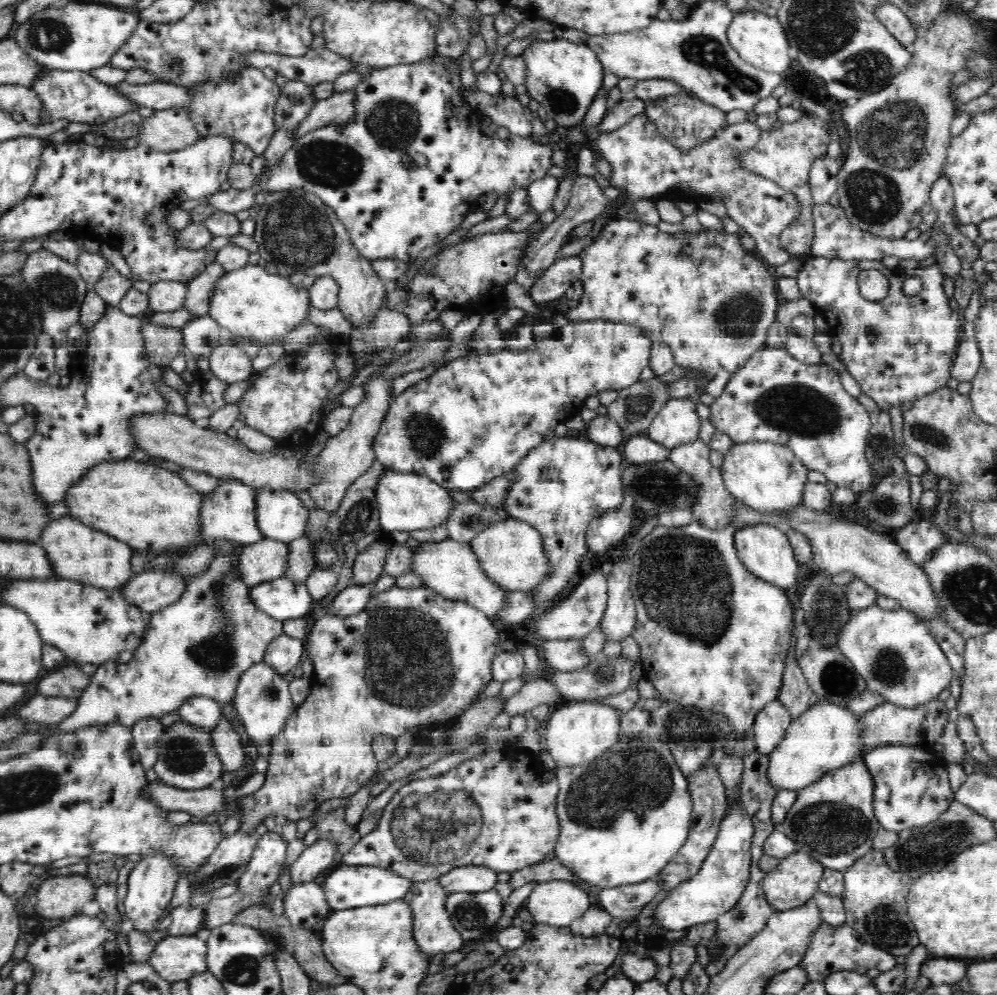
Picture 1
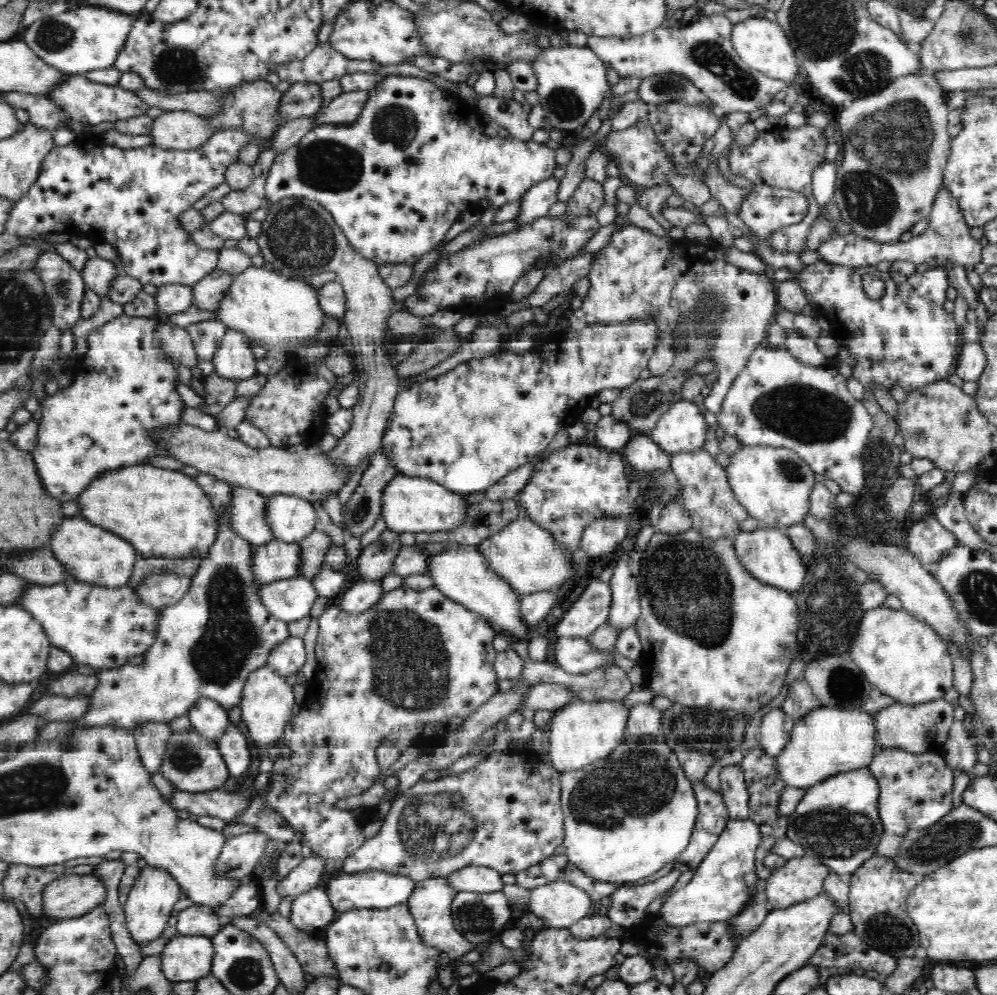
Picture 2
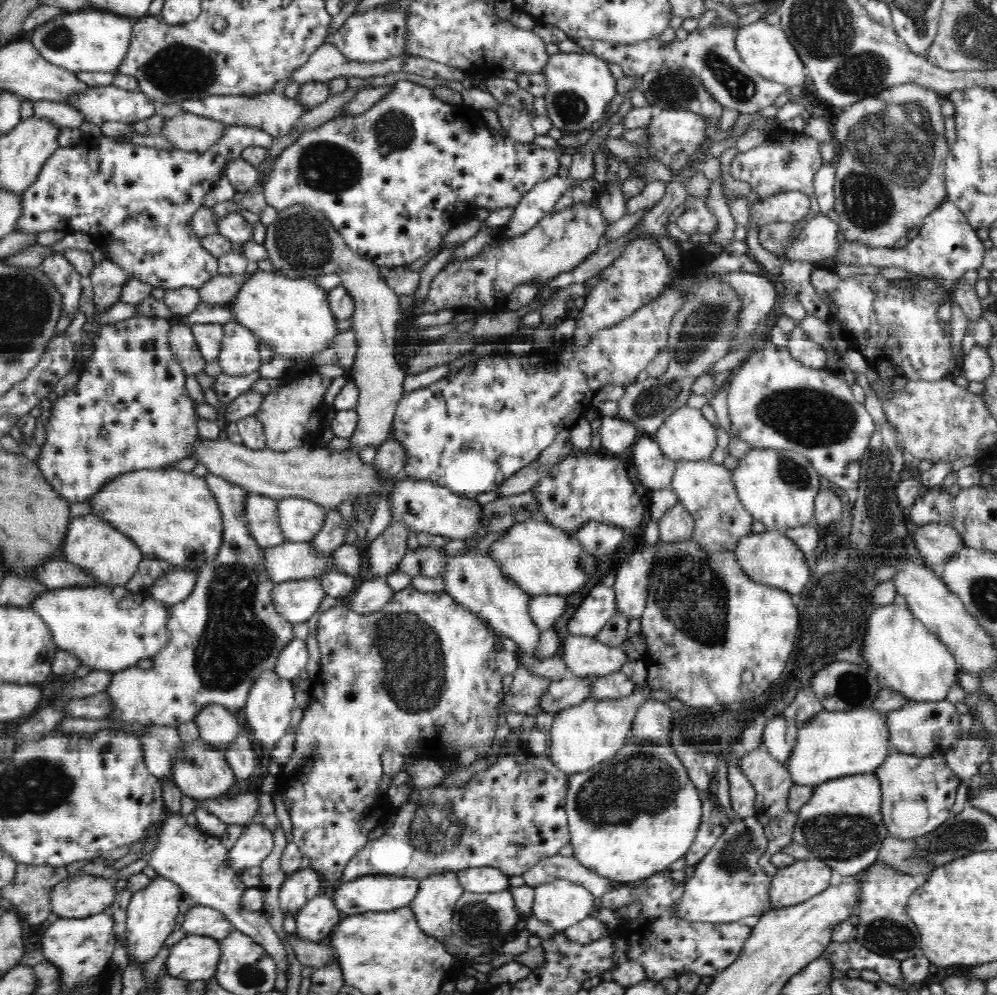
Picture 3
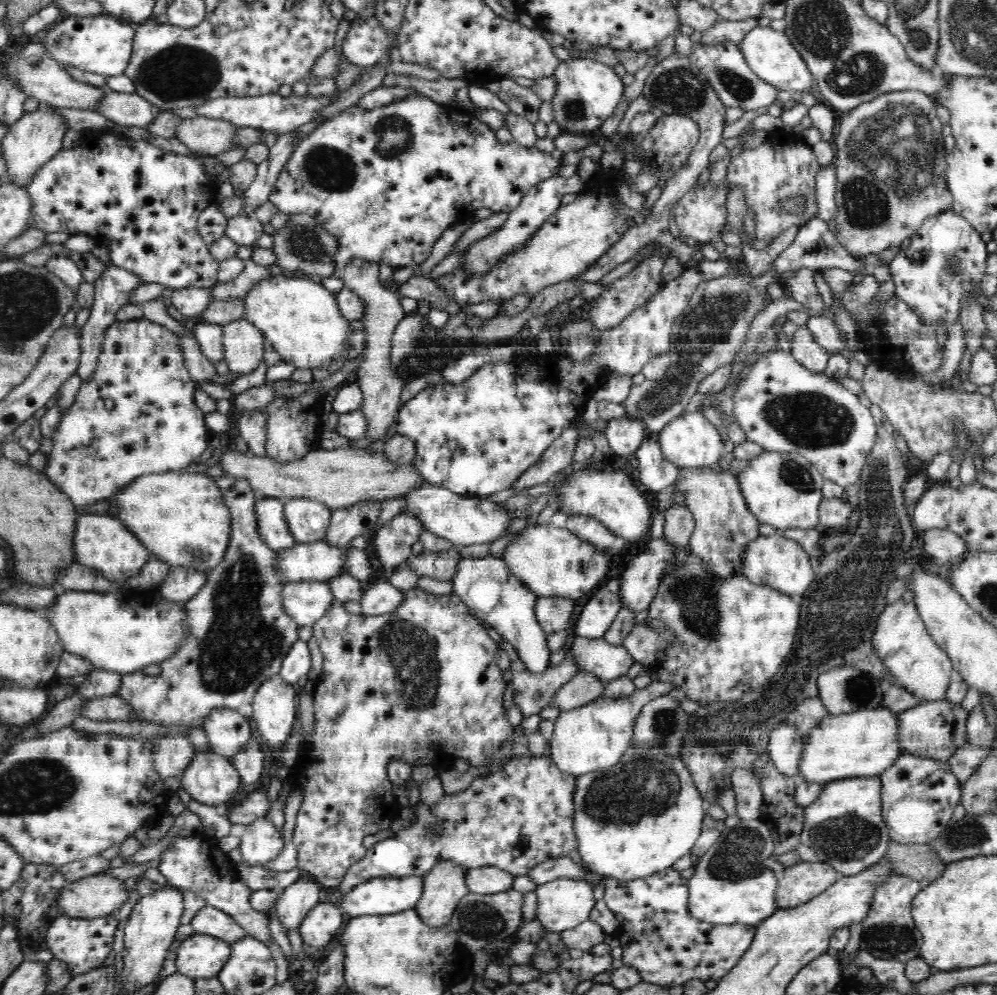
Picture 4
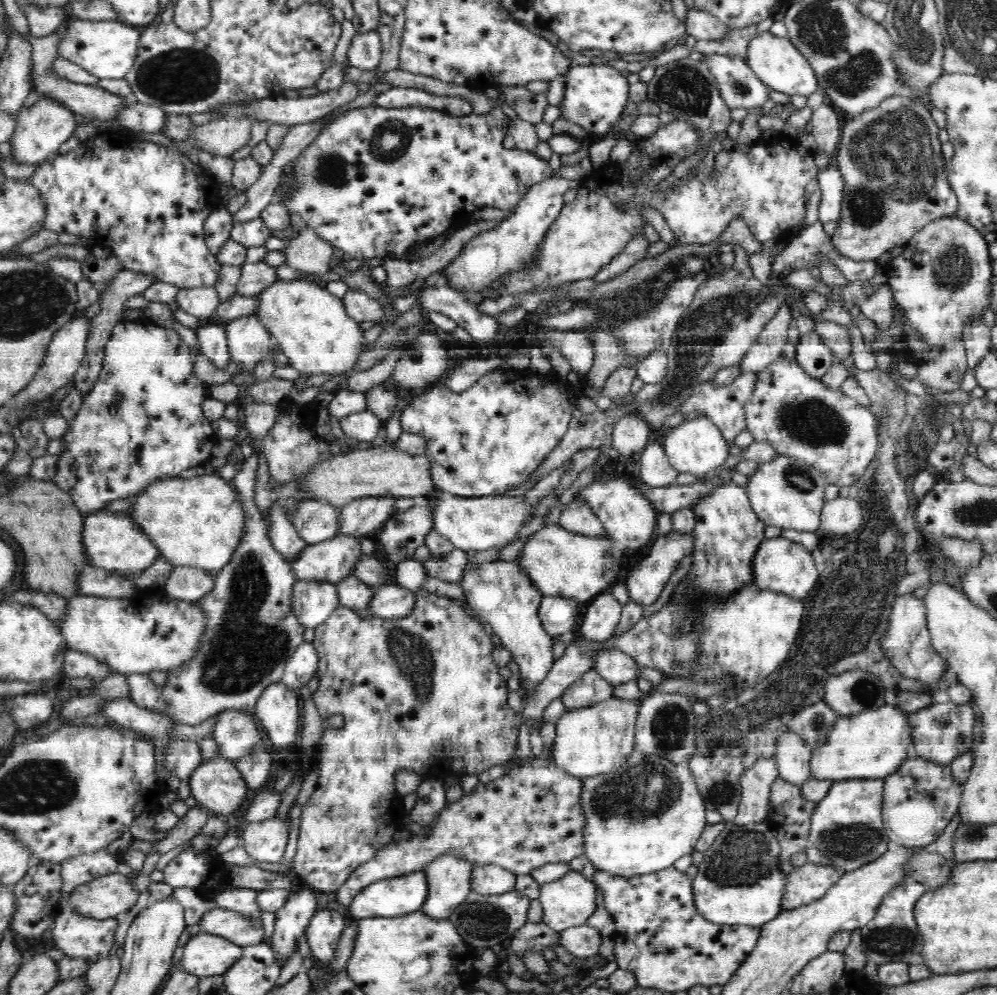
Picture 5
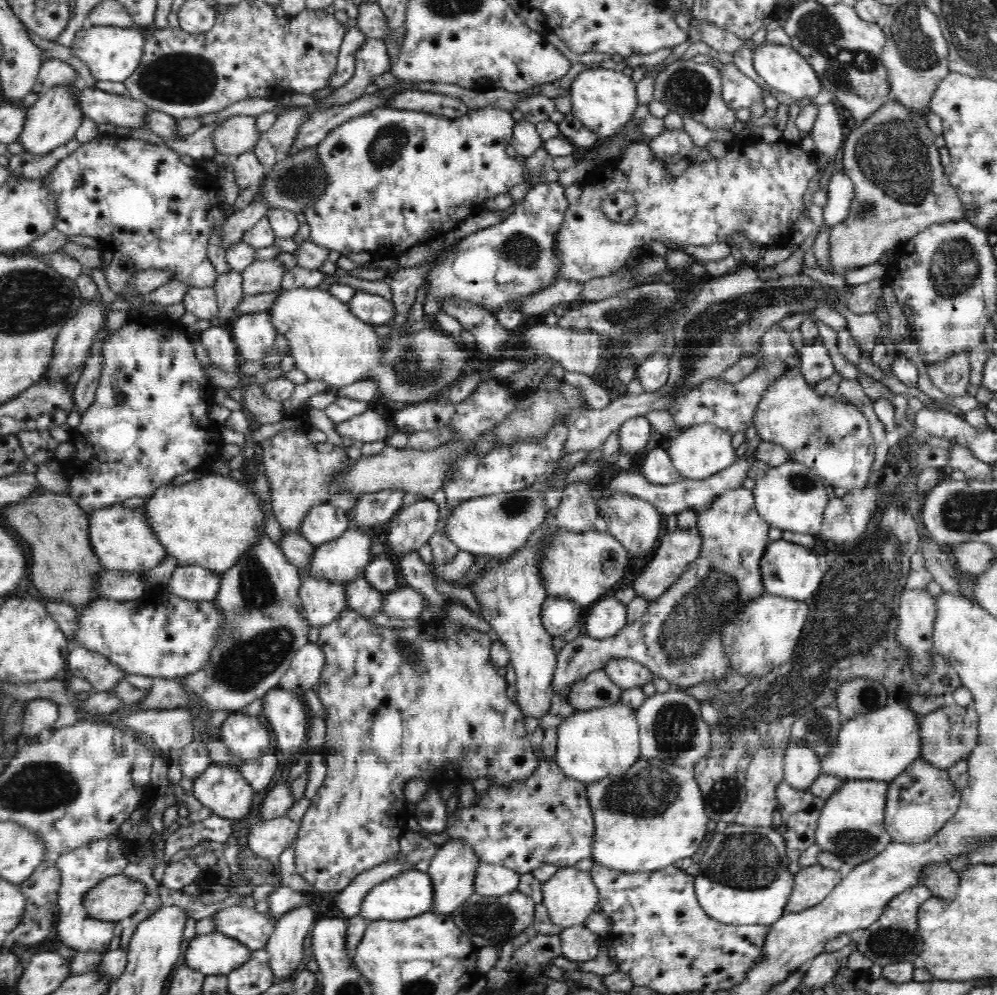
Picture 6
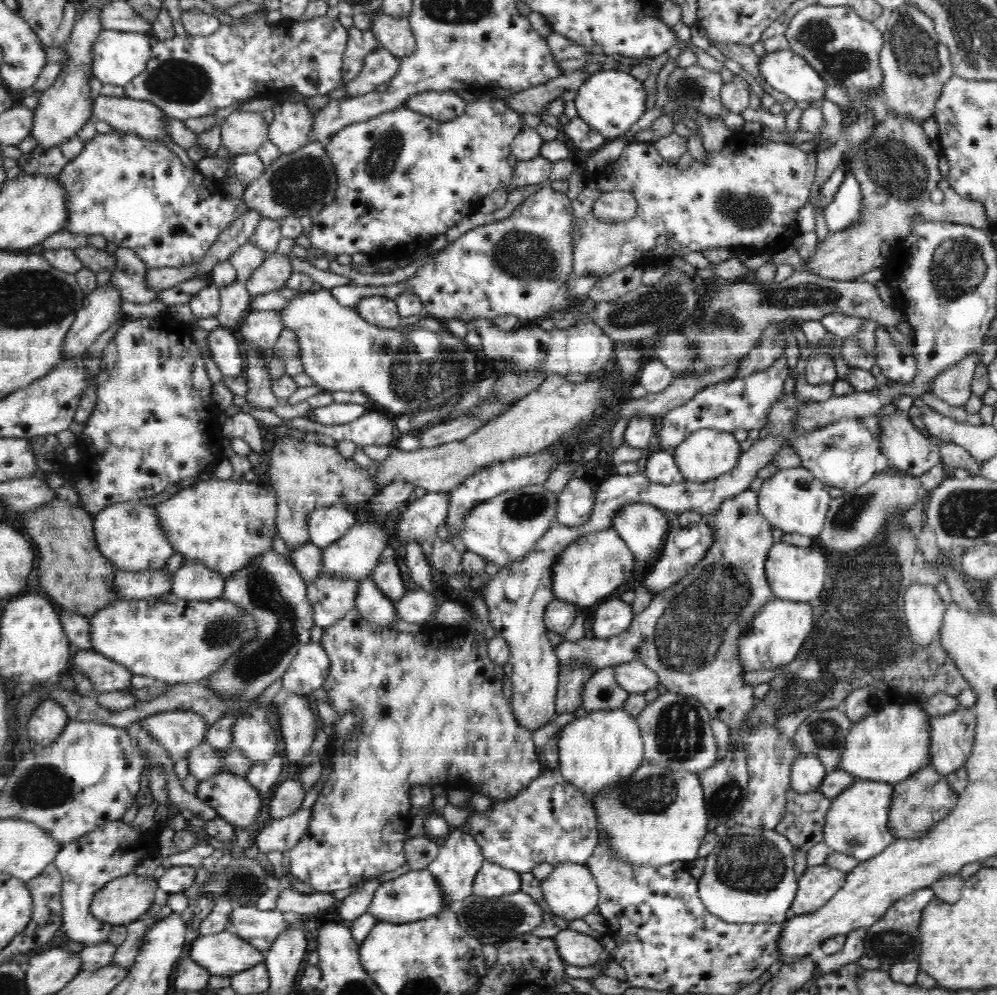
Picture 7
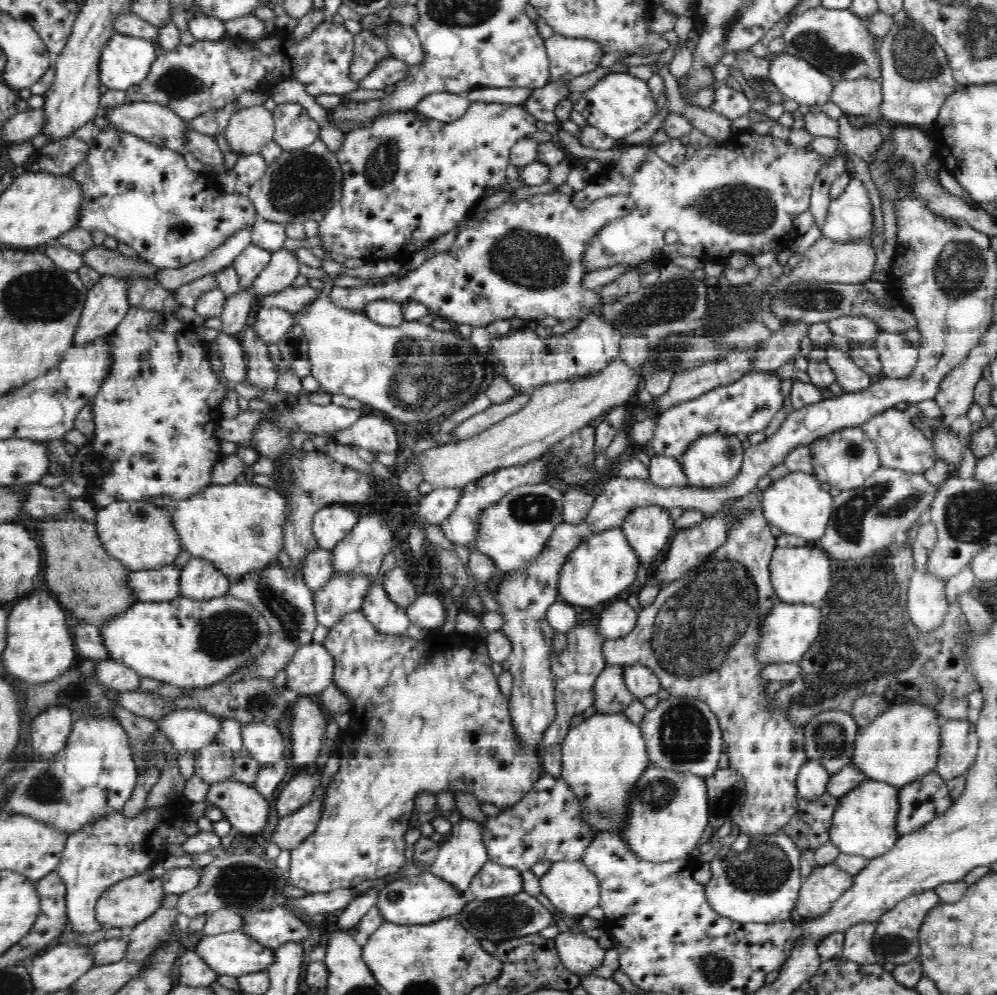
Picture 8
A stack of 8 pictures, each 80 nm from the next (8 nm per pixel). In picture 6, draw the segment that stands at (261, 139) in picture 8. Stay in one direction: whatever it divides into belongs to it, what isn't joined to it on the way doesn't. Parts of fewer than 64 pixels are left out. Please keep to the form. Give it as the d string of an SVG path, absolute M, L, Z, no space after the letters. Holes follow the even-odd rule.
M236 115L228 117L212 132L212 142L216 152L232 158L252 151L261 140L256 130L256 117Z

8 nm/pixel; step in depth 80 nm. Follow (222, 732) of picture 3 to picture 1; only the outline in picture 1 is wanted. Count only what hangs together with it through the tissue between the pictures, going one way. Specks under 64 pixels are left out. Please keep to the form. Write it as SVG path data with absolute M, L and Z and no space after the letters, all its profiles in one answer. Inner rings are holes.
M194 696L182 702L178 708L178 715L182 721L208 731L214 732L218 720L224 716L223 707L208 696Z

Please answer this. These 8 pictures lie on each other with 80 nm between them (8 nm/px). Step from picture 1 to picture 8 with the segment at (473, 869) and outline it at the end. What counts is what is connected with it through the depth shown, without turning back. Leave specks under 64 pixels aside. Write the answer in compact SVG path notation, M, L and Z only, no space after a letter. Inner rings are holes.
M488 861L471 880L469 892L478 899L500 899L523 891L518 869Z

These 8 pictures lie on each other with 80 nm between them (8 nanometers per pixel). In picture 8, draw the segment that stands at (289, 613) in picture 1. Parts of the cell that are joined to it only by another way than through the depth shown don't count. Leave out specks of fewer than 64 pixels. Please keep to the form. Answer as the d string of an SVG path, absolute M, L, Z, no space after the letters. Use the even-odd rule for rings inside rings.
M335 572L329 584L313 593L317 623L330 628L345 614L362 606L365 594L374 581L374 574L355 572Z

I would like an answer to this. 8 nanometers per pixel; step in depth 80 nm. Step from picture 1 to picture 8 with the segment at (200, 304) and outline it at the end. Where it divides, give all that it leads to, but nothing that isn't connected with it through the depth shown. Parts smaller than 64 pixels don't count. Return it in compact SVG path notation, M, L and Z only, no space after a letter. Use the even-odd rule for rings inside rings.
M285 249L272 251L271 261L258 273L251 284L255 294L267 295L292 287L299 274L300 260Z

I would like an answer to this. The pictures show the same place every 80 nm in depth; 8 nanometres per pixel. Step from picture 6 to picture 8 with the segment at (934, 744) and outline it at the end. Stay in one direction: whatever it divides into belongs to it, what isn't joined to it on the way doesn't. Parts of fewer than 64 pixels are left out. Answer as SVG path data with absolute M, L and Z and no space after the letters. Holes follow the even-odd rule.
M948 720L943 723L940 760L935 771L944 781L968 774L976 762L979 736L969 720Z

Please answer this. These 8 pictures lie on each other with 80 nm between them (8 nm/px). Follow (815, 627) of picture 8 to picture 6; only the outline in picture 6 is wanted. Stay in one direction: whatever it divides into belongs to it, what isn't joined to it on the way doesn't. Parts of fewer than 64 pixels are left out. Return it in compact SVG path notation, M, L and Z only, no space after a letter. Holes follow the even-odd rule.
M764 594L750 602L724 629L720 629L720 642L727 648L734 671L748 677L764 677L772 669L790 661L797 649L800 636L806 628L808 606L791 598Z

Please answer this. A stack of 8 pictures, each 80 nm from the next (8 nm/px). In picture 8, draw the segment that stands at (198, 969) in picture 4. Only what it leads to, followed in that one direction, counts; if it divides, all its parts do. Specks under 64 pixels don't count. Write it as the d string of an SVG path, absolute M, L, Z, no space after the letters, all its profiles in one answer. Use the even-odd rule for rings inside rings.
M241 931L204 936L196 951L219 975L236 977L262 972L276 960L276 949L250 939Z

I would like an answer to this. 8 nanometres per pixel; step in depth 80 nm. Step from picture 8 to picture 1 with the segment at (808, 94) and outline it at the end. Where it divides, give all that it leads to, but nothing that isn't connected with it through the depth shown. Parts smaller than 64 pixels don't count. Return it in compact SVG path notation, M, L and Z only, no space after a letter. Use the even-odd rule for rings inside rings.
M763 9L735 13L727 30L727 39L742 60L756 68L781 76L782 73L788 72L788 68L792 65L789 42L780 20L766 15Z

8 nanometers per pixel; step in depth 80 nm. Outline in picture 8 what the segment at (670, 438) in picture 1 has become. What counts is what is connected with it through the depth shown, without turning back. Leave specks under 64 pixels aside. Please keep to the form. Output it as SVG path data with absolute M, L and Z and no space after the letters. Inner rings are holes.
M710 435L698 438L684 456L681 465L690 485L702 490L726 490L740 474L745 450L736 437Z

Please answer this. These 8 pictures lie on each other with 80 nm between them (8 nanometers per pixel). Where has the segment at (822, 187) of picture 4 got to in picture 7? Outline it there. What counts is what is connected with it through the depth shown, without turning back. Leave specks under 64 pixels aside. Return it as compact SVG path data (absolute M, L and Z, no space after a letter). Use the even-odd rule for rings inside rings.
M846 173L844 182L840 184L832 203L824 209L824 221L830 232L844 232L850 225L862 222L862 206L865 198L862 196L861 184L851 173Z

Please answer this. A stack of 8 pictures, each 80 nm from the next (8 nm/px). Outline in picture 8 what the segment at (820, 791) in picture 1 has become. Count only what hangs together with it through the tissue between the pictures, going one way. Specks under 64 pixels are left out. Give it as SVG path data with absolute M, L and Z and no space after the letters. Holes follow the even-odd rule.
M868 779L841 797L829 828L829 841L844 854L876 858L888 852L900 837L896 829L901 790L887 782Z

